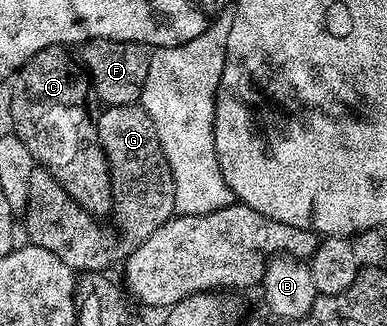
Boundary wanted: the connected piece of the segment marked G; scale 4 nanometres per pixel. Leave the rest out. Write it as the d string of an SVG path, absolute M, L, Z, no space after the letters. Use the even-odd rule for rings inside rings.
M139 104L107 106L102 110L104 112L97 116L99 141L107 151L111 171L111 207L119 236L106 232L99 225L102 223L79 206L46 168L36 166L29 178L26 239L57 254L65 266L74 268L79 274L107 272L114 260L122 261L136 246L145 242L157 226L165 226L165 222L176 215L173 174L162 152L152 118Z

